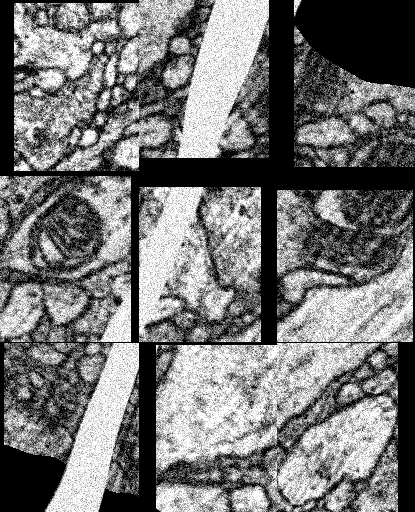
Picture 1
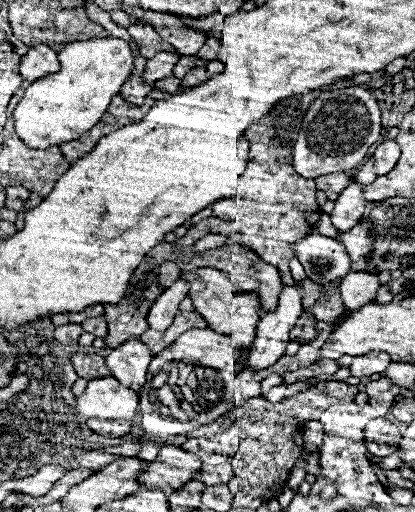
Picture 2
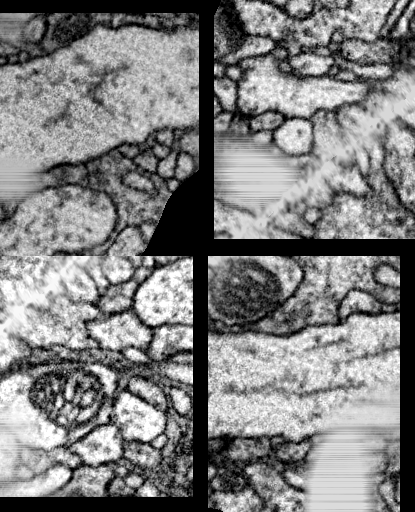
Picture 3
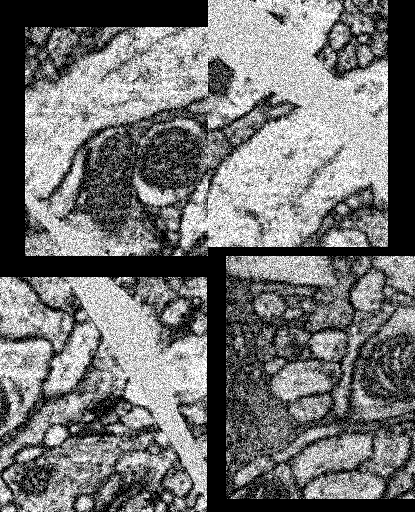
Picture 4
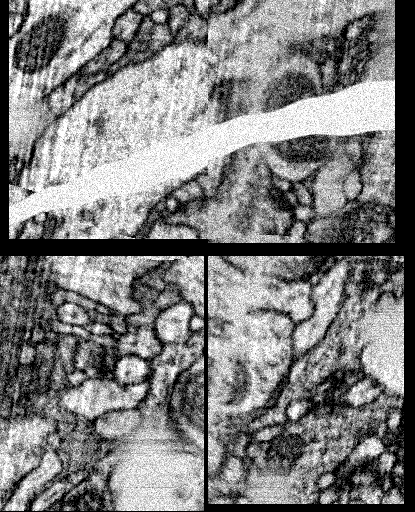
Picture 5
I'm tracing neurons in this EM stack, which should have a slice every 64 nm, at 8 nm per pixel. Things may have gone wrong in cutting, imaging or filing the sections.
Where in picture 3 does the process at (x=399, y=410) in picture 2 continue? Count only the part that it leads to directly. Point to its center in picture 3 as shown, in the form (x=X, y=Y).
(x=299, y=5)

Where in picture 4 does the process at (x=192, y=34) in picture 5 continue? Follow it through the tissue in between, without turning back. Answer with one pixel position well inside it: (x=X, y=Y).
(x=48, y=70)

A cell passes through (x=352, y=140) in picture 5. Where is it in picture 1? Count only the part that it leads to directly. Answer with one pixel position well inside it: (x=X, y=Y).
(x=383, y=114)

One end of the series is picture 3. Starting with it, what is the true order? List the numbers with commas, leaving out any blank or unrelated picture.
3, 2, 1, 4, 5

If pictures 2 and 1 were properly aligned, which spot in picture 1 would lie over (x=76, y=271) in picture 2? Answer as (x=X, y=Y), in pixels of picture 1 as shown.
(x=197, y=392)

